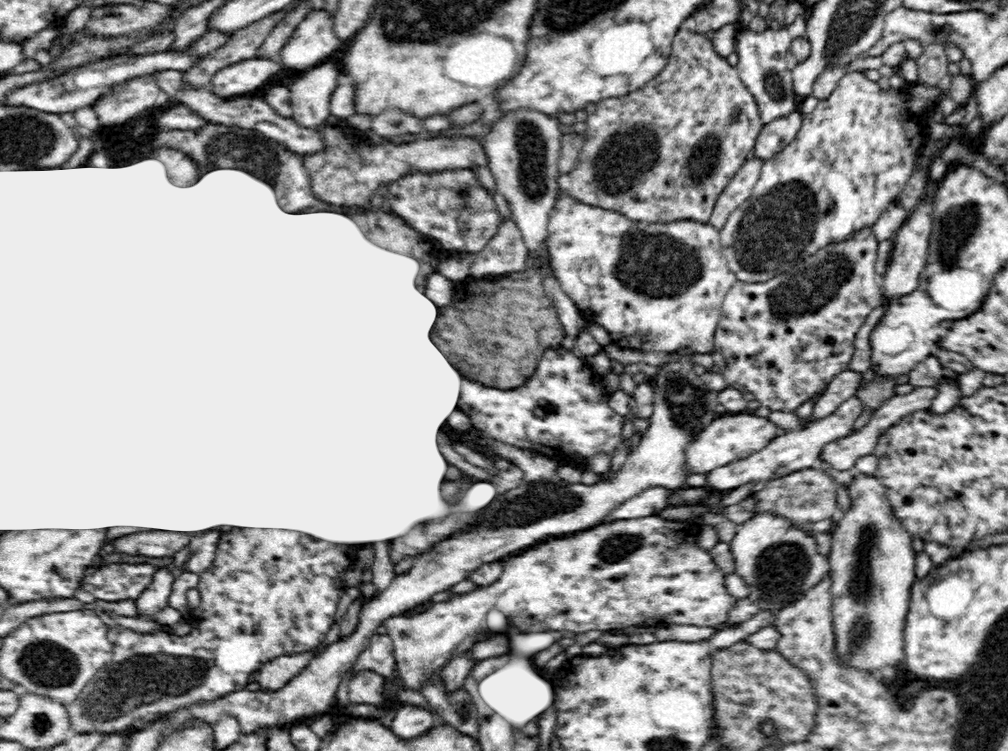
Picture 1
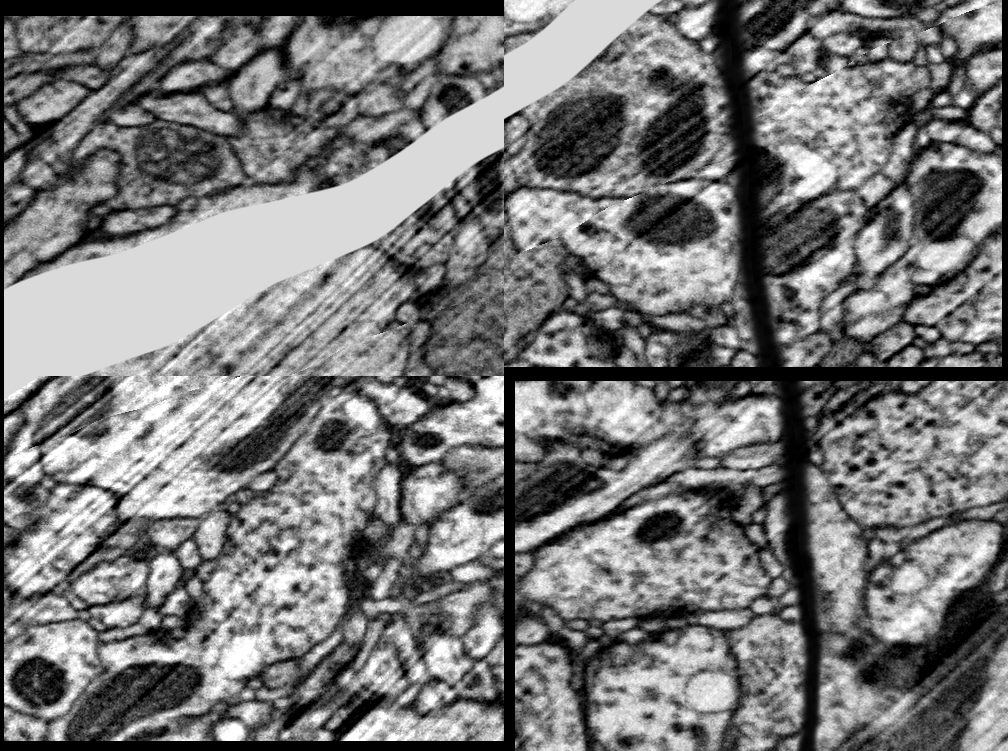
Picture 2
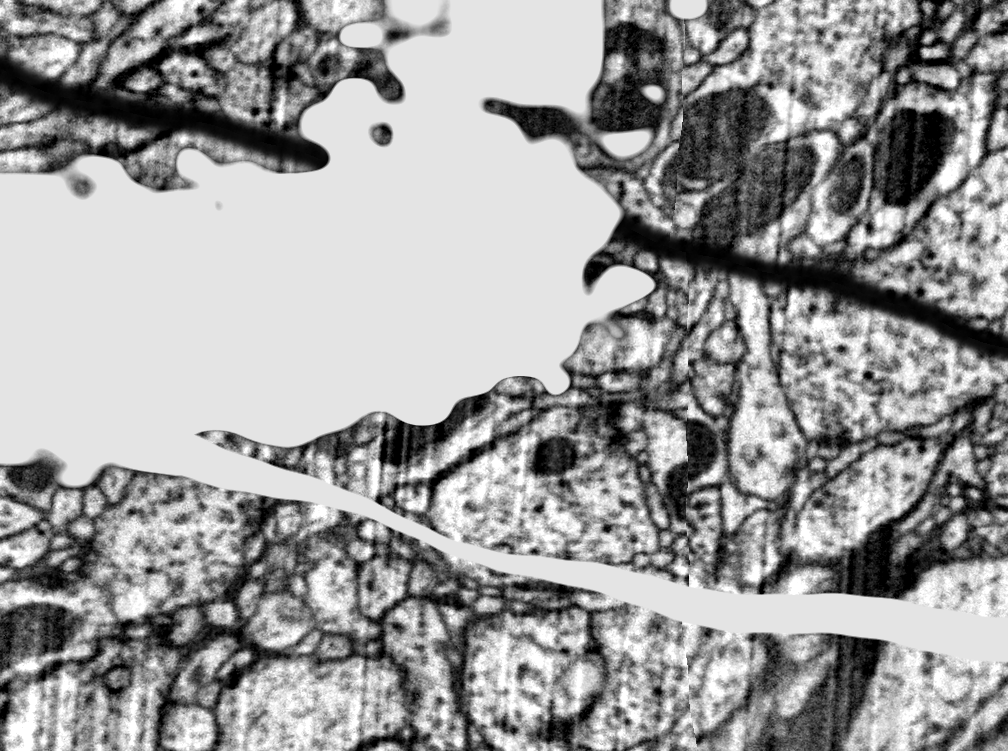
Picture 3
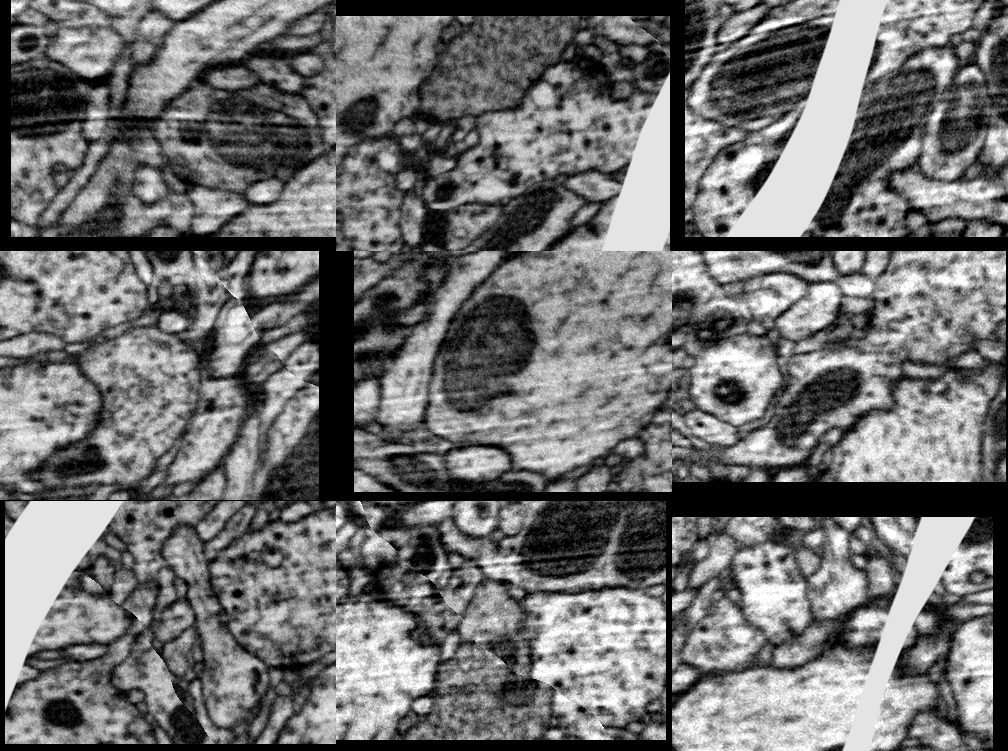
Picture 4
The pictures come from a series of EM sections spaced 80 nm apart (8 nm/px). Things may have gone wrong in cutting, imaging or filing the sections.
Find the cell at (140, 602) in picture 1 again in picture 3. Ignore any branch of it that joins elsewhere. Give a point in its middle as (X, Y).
(66, 507)

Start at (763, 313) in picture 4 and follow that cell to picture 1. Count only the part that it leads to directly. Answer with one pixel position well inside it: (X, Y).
(117, 582)

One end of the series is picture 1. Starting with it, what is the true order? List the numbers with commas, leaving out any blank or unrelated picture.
1, 2, 3, 4

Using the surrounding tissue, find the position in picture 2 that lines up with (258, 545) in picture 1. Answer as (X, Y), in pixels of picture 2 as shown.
(265, 529)

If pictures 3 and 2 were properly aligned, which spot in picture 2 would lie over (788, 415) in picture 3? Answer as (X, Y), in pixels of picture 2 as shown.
(840, 506)

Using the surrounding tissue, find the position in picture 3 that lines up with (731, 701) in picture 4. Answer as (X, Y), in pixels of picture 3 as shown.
(283, 682)

